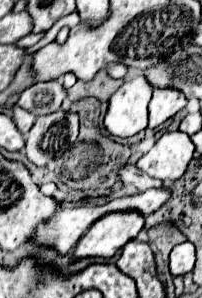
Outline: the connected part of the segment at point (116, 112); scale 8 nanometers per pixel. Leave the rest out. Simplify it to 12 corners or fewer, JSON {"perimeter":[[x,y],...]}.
{"perimeter":[[143,75],[109,99],[103,125],[113,137],[147,127],[153,87]]}

